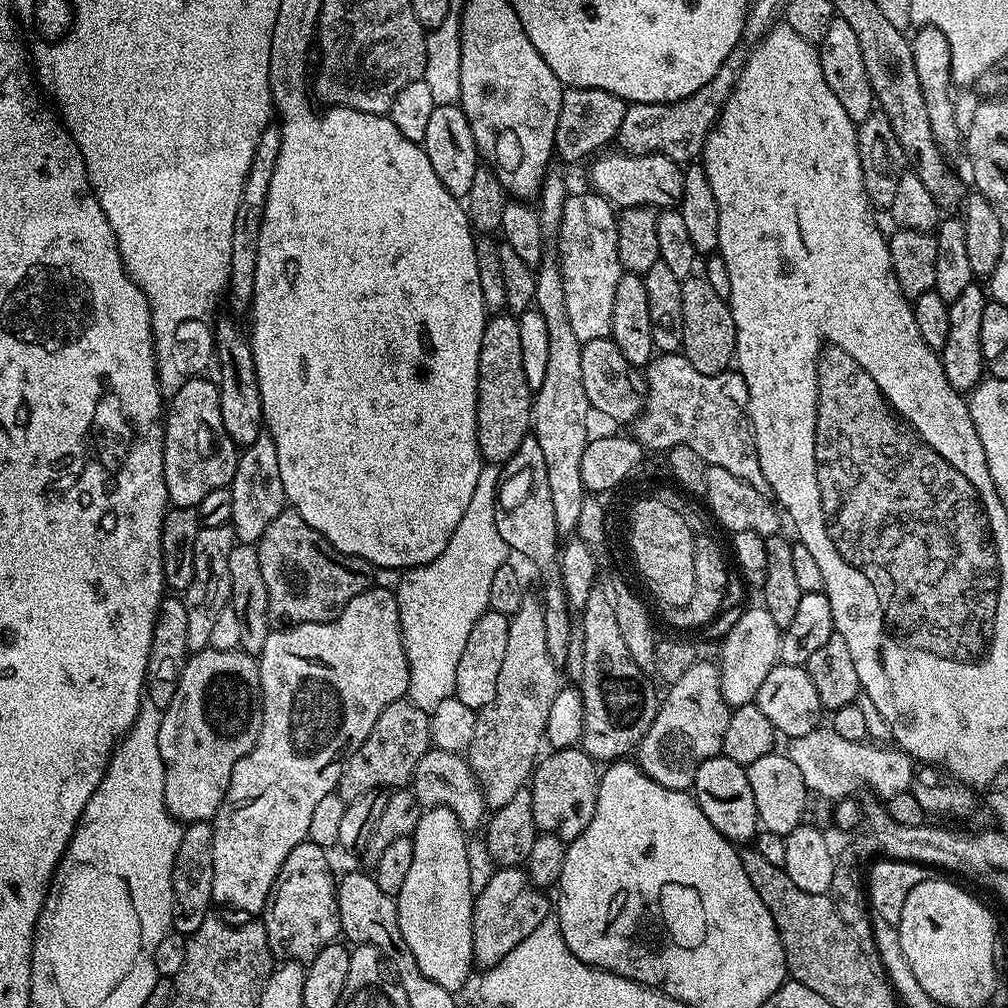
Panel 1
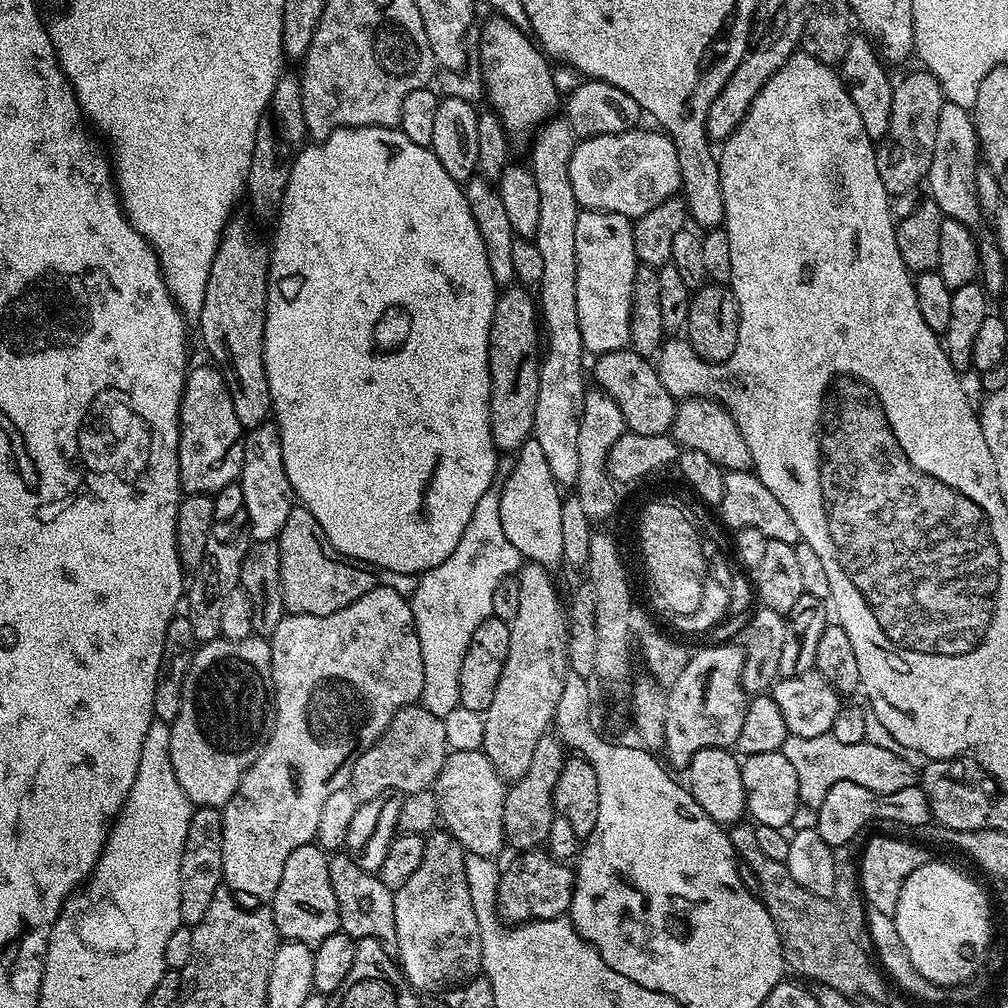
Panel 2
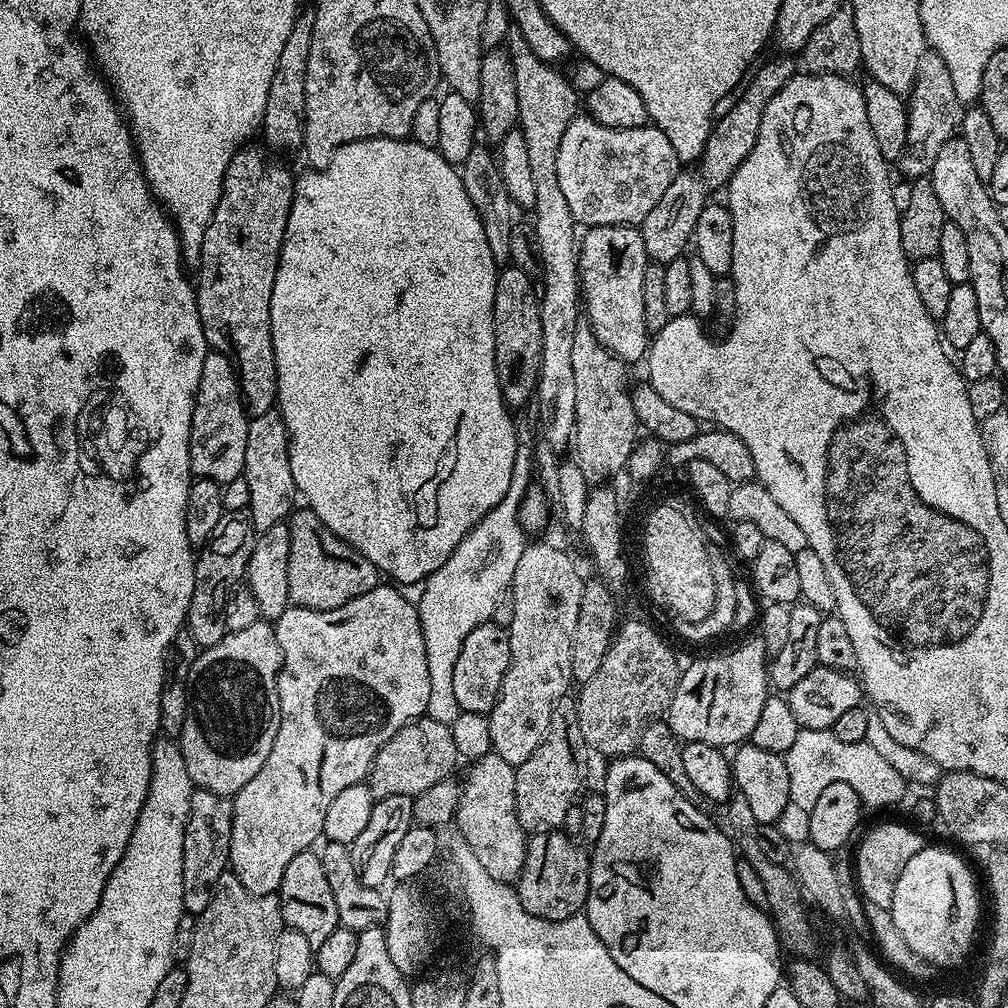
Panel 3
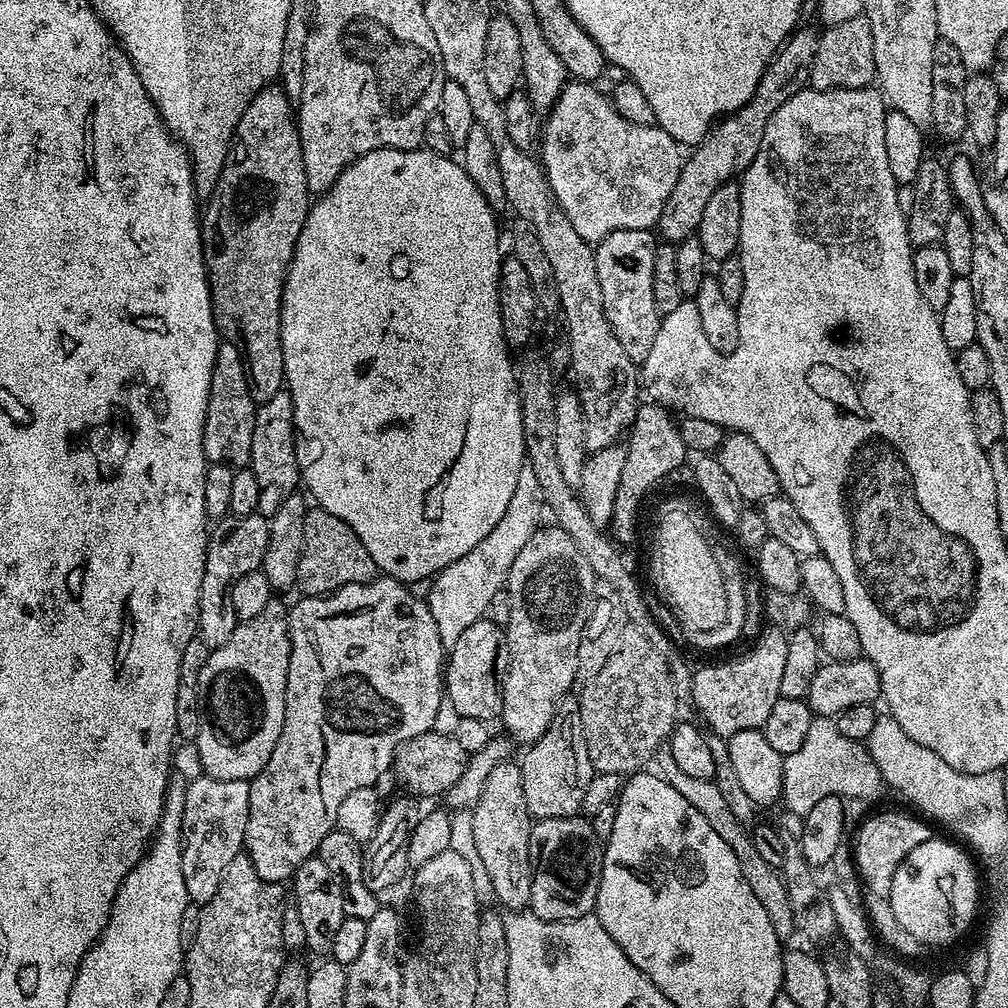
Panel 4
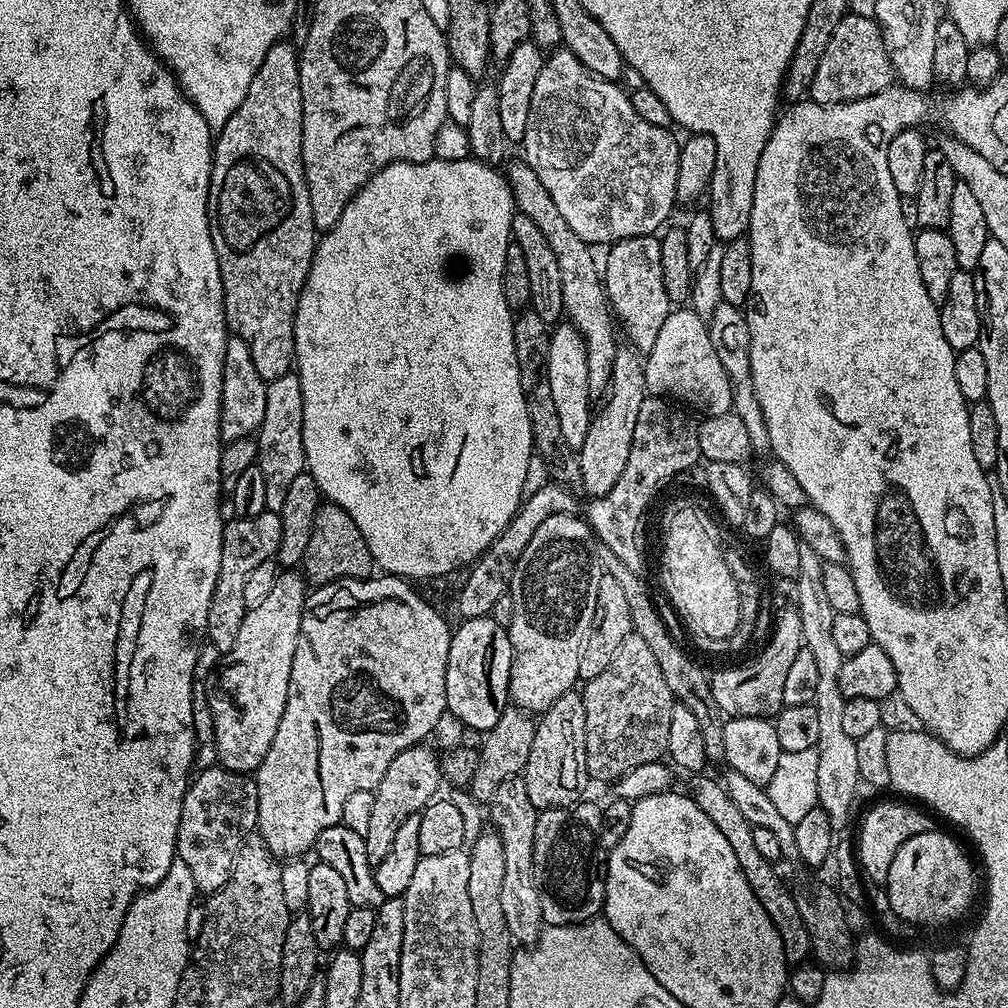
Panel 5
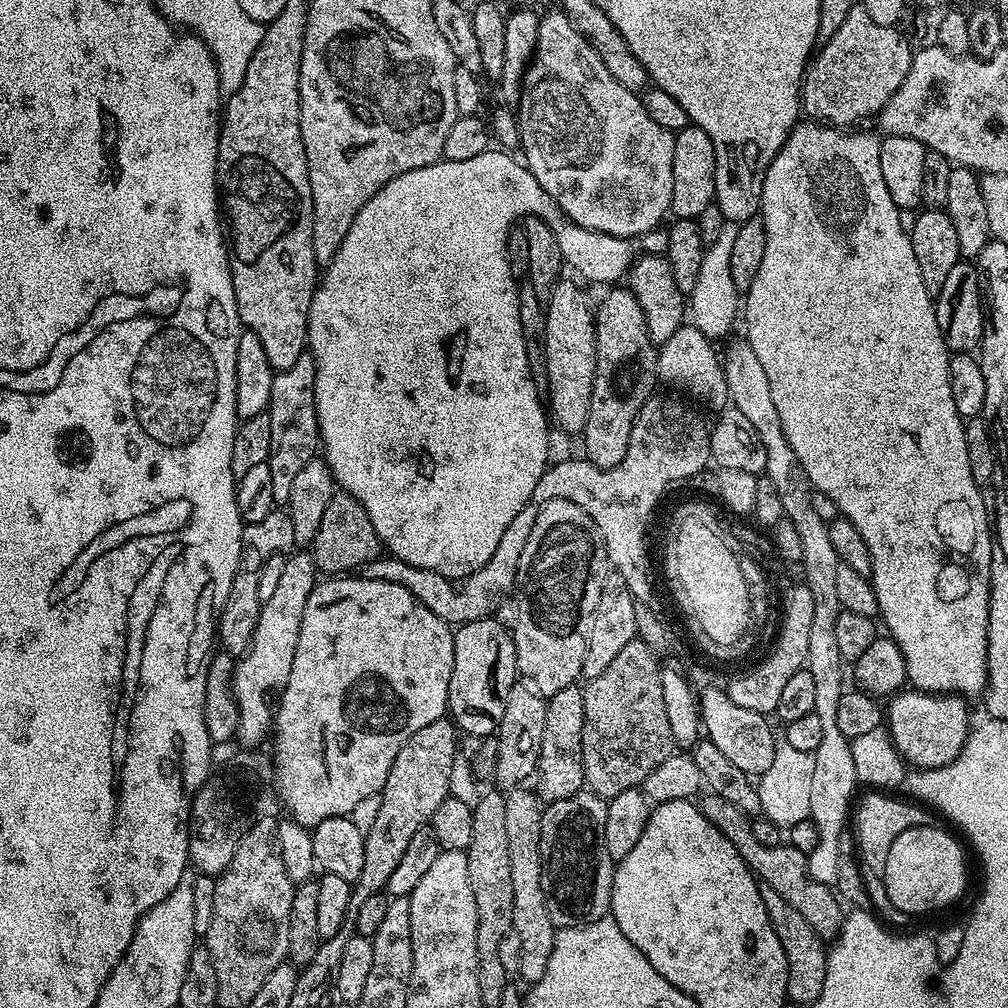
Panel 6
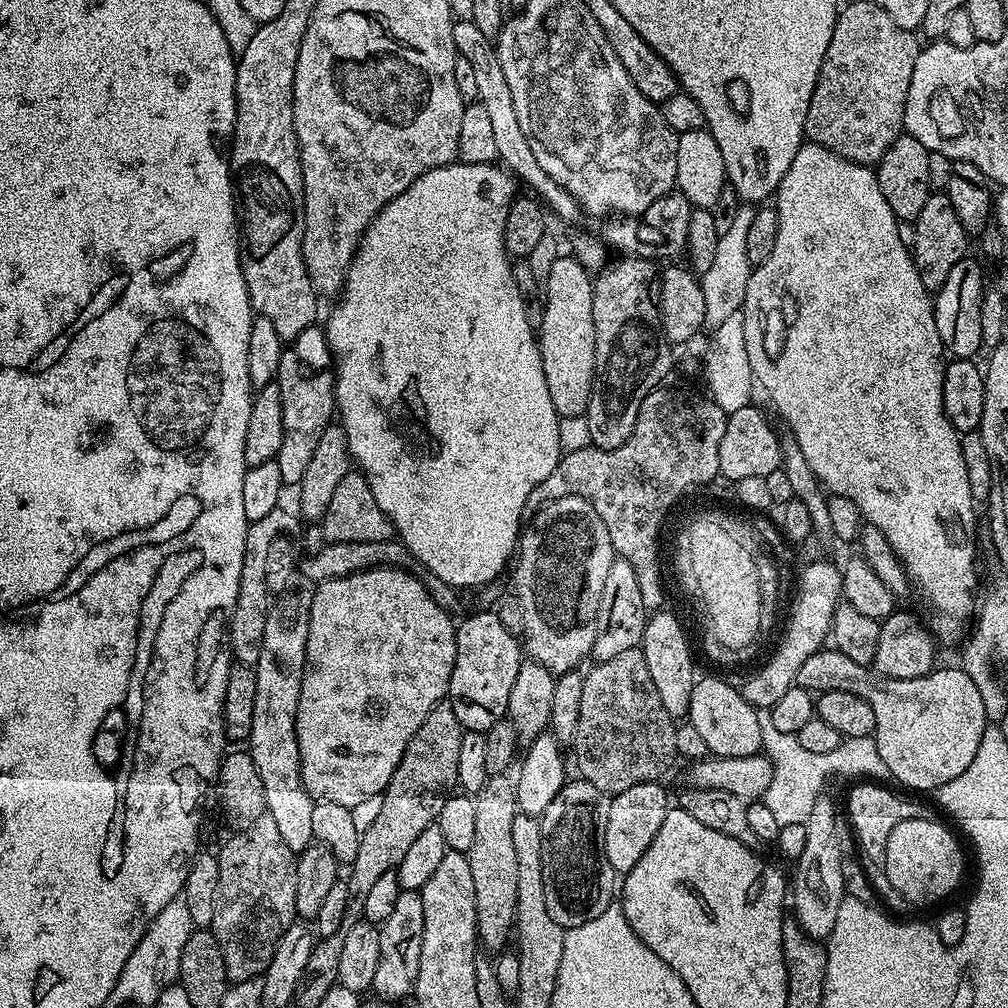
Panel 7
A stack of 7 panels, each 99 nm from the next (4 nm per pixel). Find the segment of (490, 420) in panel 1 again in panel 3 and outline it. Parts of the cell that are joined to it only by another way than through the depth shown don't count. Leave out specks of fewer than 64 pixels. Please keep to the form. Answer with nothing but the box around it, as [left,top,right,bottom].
[494,266,542,410]

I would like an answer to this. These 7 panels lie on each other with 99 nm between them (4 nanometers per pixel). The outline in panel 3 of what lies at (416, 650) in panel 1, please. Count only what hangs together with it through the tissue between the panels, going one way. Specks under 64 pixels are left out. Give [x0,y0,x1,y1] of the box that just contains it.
[419,443,534,726]

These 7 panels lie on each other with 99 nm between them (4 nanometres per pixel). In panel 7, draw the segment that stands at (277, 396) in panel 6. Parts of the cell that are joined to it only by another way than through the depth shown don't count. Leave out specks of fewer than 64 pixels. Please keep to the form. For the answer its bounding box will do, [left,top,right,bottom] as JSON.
[274,326,336,486]

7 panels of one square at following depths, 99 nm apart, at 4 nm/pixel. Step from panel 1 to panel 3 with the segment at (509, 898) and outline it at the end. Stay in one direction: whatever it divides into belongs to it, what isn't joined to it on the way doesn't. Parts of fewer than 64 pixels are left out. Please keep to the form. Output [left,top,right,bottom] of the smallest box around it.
[514,830,590,920]

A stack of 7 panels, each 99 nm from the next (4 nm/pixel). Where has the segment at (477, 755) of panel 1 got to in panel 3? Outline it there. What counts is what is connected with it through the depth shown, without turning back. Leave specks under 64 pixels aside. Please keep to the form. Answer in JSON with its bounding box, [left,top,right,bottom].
[487,543,585,766]

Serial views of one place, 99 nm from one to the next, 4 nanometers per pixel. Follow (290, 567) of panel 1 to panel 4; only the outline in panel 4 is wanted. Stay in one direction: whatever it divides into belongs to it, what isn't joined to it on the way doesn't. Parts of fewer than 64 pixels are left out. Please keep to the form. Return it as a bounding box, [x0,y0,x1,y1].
[296,507,378,596]

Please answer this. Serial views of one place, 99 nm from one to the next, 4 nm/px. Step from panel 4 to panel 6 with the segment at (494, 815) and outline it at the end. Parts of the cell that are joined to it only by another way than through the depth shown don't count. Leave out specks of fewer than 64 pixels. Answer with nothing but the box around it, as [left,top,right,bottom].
[506,787,558,985]

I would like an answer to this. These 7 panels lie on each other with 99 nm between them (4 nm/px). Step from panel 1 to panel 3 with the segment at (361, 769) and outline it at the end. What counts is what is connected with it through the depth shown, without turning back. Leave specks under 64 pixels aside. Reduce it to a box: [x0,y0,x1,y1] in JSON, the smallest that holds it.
[368,718,458,800]

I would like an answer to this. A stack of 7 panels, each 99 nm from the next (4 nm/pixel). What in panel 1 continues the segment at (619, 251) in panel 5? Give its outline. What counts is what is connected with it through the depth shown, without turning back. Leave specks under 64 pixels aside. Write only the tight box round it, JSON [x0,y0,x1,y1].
[558,190,622,342]

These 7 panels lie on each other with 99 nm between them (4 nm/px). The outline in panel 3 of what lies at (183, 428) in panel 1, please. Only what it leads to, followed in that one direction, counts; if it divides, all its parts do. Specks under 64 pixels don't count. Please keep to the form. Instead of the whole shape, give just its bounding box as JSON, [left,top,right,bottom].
[188,351,249,486]

